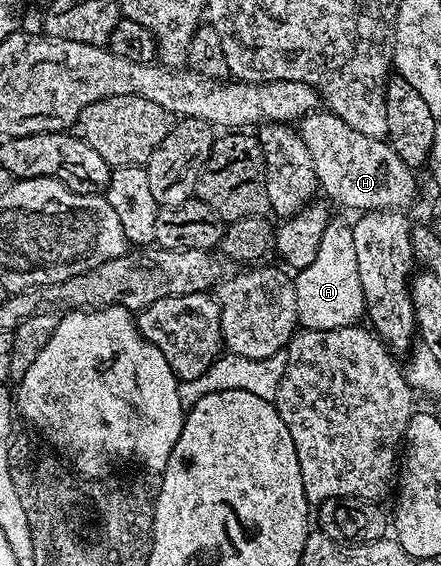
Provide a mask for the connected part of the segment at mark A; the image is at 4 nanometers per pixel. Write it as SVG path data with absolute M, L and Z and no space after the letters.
M330 216L320 237L319 251L312 264L293 275L296 288L298 326L303 330L335 330L363 321L366 301L356 264L356 244L352 241L351 219Z

